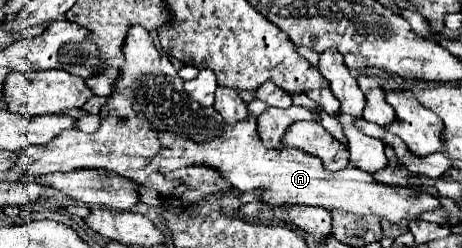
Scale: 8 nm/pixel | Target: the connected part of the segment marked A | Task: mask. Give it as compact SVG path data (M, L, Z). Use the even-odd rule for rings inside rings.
M139 24L129 28L121 50L125 54L125 64L119 68L113 92L99 112L99 130L95 134L85 134L71 128L63 130L63 134L45 146L25 148L17 162L21 176L43 176L75 168L107 168L139 186L165 194L175 188L175 182L163 178L165 170L205 164L215 166L215 170L241 192L263 188L261 200L271 206L303 204L323 206L327 210L337 208L353 214L375 214L387 218L391 224L417 220L421 212L441 206L431 194L379 184L371 180L369 172L355 166L331 172L323 168L319 158L311 158L301 150L267 150L255 132L255 119L267 106L253 100L247 104L249 116L243 122L223 122L219 112L199 106L185 94L183 80L169 62L169 56L155 48L149 32ZM161 140L167 140L167 146L163 146Z

